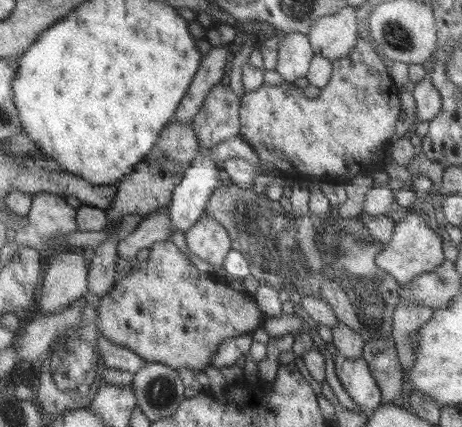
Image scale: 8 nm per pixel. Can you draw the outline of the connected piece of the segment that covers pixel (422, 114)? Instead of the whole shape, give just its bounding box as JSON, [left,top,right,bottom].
[413,58,442,121]

